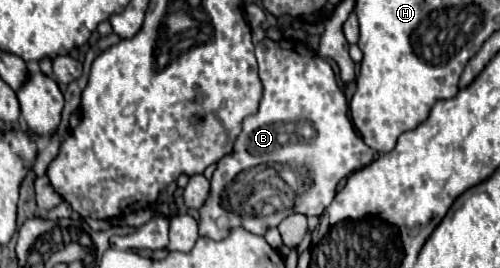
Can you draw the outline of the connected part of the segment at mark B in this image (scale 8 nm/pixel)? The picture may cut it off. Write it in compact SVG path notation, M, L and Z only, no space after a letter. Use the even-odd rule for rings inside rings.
M263 39L255 45L255 57L259 61L259 77L263 81L263 99L257 115L249 115L243 121L243 131L235 141L235 151L231 155L225 155L217 171L211 179L211 195L207 203L201 207L199 215L199 235L209 239L223 239L227 235L227 229L221 233L217 227L217 219L225 217L229 221L229 229L243 227L245 231L251 231L255 235L263 235L269 227L277 227L285 217L293 213L301 213L305 217L323 215L323 211L329 207L329 203L335 197L337 183L357 169L363 169L373 161L373 151L363 143L363 139L357 137L353 123L347 115L347 99L343 91L337 85L333 67L329 61L319 57L313 49L301 45L301 43L287 43L287 41L273 41ZM303 125L311 129L309 139L303 135ZM305 165L307 173L301 173L301 189L293 189L281 175L277 175L279 169L297 169Z

